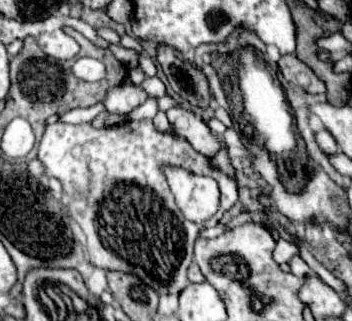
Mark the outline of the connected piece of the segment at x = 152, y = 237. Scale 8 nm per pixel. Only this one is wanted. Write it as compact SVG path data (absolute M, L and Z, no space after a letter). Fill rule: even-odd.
M152 120L134 122L134 128L132 128L132 122L130 124L126 122L120 126L110 126L110 128L102 128L102 130L96 130L90 124L76 124L76 126L64 124L64 122L50 124L46 128L40 148L38 148L38 160L44 164L46 174L50 174L62 182L62 186L64 186L62 204L68 206L70 214L76 218L76 222L84 230L90 262L104 270L132 272L144 284L152 286L158 294L174 294L186 286L186 282L188 282L186 270L192 262L192 246L194 246L194 240L198 238L198 230L216 226L220 222L222 214L238 202L238 188L236 188L234 178L228 178L228 174L224 174L222 170L216 170L216 166L212 166L212 160L208 156L192 150L188 140L184 140L176 134L156 130ZM162 162L174 164L174 166L184 166L186 170L190 170L194 174L204 174L204 176L216 178L216 182L220 184L222 196L220 196L220 210L214 214L214 218L210 218L204 224L196 224L196 222L188 222L184 218L184 214L180 214L180 208L174 204L168 182L160 172Z

